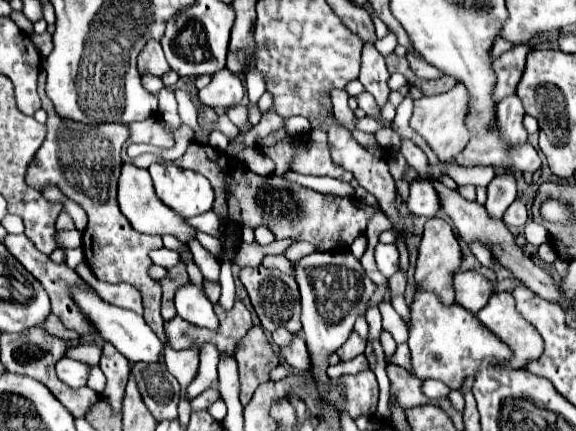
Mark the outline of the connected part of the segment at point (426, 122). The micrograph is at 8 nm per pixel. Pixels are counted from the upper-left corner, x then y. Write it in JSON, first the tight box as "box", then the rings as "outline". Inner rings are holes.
{"box":[409,84,469,162],"outline":[[[459,84],[447,94],[423,96],[413,102],[413,116],[409,120],[409,126],[429,144],[429,148],[437,154],[441,162],[453,160],[467,146],[469,130],[465,128],[465,122],[463,122],[467,114],[467,102],[469,102],[467,90],[463,90],[463,86]]]}

